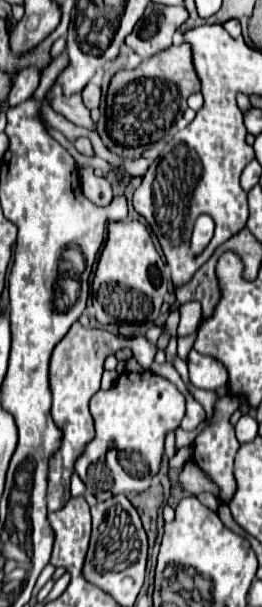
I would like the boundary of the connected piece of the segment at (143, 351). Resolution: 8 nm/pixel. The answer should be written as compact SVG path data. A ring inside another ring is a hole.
M79 321L73 323L69 333L53 349L51 363L49 363L49 385L51 385L51 393L53 393L51 417L63 435L61 435L59 449L49 459L49 477L47 477L47 481L49 481L47 509L49 511L59 511L67 503L69 481L71 481L71 475L75 469L75 461L81 457L85 447L95 437L93 417L89 413L89 401L101 387L103 363L109 355L113 355L125 347L134 353L134 357L144 370L151 367L157 347L149 345L149 341L145 337L129 339L129 337L113 335L105 329L85 329Z

